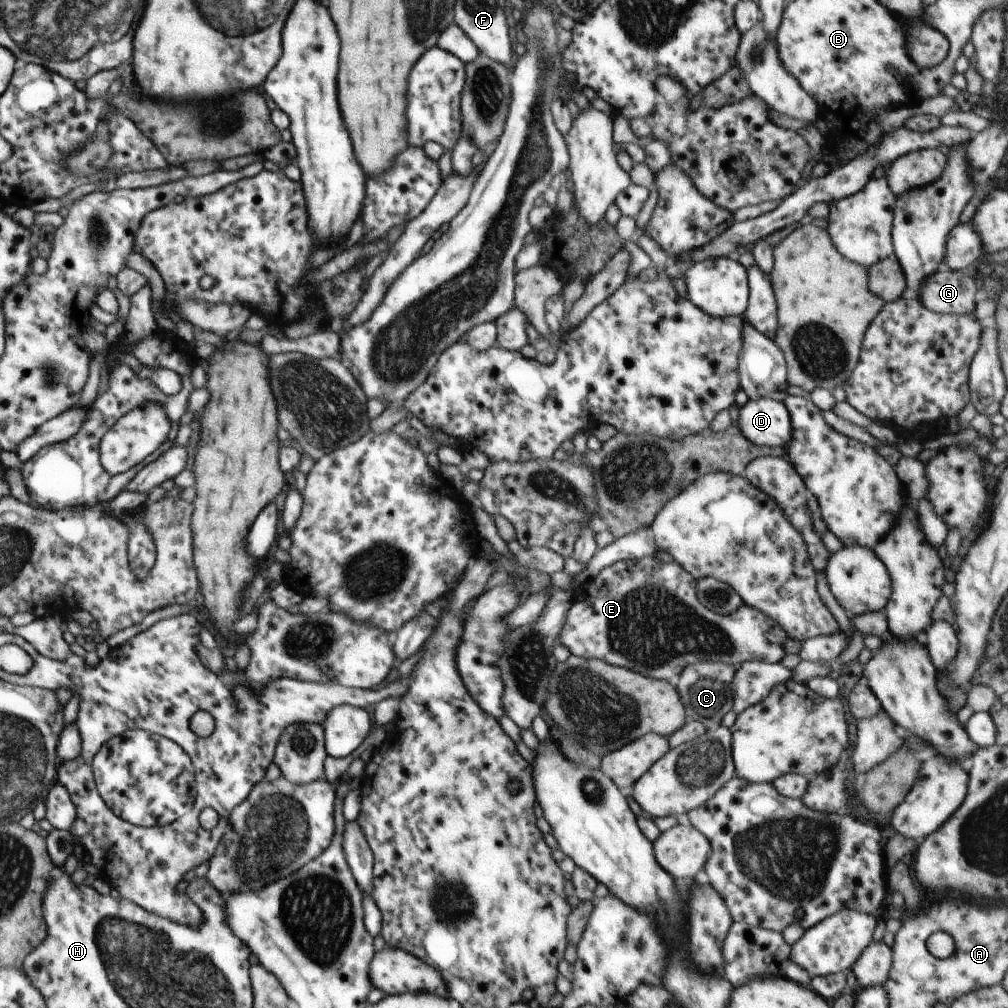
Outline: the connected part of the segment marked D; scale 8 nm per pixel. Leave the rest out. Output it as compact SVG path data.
M771 398L748 399L740 408L738 428L758 446L785 447L792 438L789 410L782 401Z

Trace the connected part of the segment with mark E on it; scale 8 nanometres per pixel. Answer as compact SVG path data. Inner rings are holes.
M652 555L616 561L579 586L557 638L572 655L624 666L647 677L666 680L673 686L681 670L697 662L720 661L734 666L746 661L781 662L786 656L784 643L788 636L778 622L746 604L731 613L717 615L696 598L696 583L697 579L676 561L664 563Z

